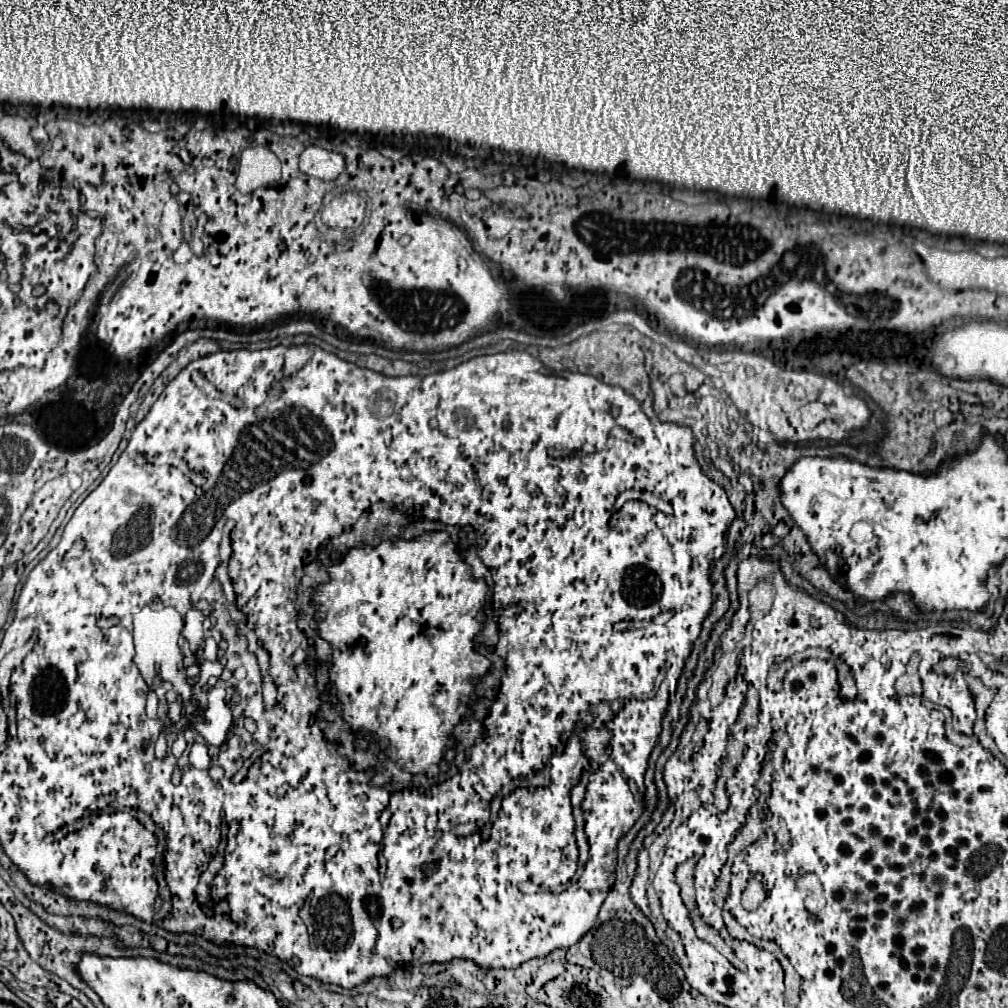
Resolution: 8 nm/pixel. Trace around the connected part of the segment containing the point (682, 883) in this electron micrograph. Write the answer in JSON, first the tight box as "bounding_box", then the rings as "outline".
{"bounding_box":[675,856,696,912],"outline":[[[696,856],[682,864],[682,870],[679,870],[679,878],[675,879],[680,887],[682,901],[690,912],[690,906],[694,907],[695,886],[693,872],[696,866]]]}

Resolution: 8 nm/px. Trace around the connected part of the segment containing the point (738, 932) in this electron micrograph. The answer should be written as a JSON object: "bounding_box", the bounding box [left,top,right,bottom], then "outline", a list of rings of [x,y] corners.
{"bounding_box":[722,911,755,943],"outline":[[[724,911],[722,914],[722,917],[723,917],[725,926],[732,938],[735,938],[738,940],[745,940],[750,943],[754,942],[752,938],[755,938],[755,937],[750,935],[748,931],[736,921],[736,919],[729,911]]]}

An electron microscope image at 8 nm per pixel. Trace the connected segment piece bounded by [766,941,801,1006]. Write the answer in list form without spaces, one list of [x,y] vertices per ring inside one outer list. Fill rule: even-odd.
[[[766,941],[768,943],[768,951],[772,952],[780,962],[785,972],[785,993],[784,997],[786,1002],[790,1005],[797,1005],[800,1002],[800,982],[801,978],[791,965],[789,959],[783,954],[779,946],[772,941]]]

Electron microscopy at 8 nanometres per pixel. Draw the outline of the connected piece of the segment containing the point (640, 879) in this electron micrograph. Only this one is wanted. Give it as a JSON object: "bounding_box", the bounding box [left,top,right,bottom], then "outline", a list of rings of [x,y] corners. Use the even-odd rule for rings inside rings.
{"bounding_box":[630,862,652,914],"outline":[[[640,862],[640,868],[638,868],[638,872],[636,872],[636,878],[634,878],[634,884],[632,884],[632,888],[630,888],[630,894],[632,894],[632,898],[634,898],[634,902],[640,906],[640,910],[644,912],[644,914],[650,914],[652,910],[650,910],[650,906],[648,906],[648,896],[646,896],[646,886],[648,886],[648,880],[650,880],[650,868],[644,864],[644,862]]]}

